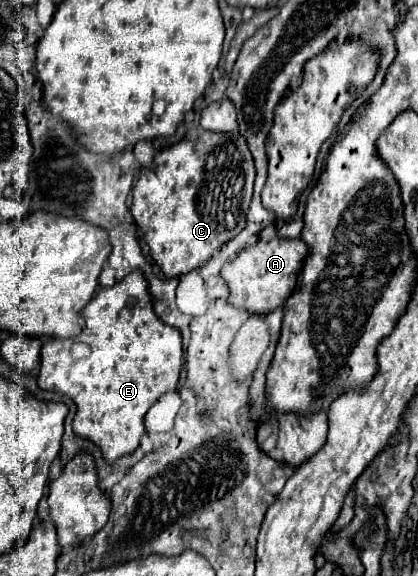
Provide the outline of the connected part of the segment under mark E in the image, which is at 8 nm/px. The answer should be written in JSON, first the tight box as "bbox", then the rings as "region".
{"bbox":[38,271,184,465],"region":[[[132,271],[116,285],[100,289],[84,307],[82,317],[86,319],[86,325],[80,335],[68,339],[50,337],[44,341],[40,353],[38,387],[44,391],[60,391],[76,403],[78,411],[74,417],[74,433],[96,443],[104,461],[114,465],[114,461],[138,449],[140,437],[146,433],[144,415],[148,409],[164,393],[176,389],[184,363],[182,335],[176,327],[170,327],[156,317],[152,299],[148,295],[148,283],[140,271]]]}

